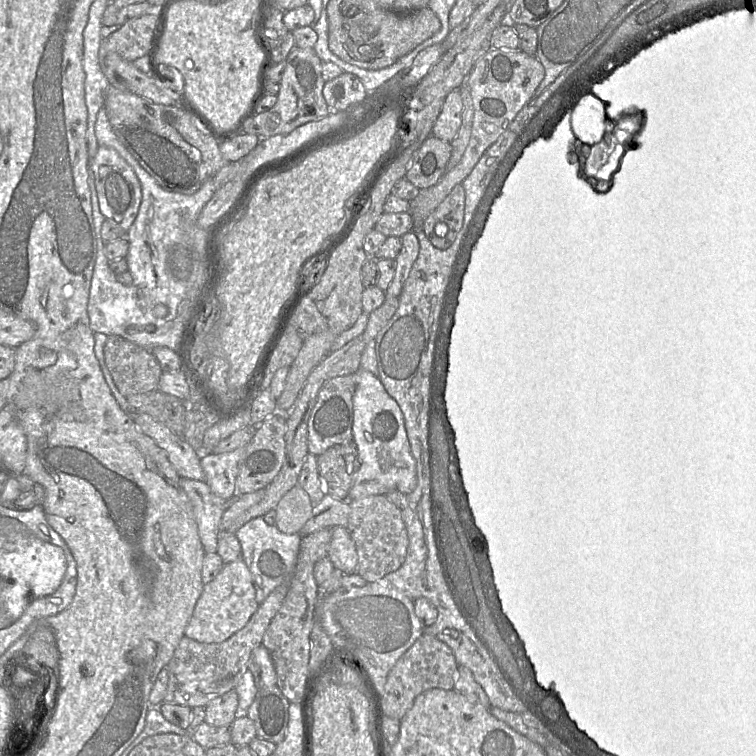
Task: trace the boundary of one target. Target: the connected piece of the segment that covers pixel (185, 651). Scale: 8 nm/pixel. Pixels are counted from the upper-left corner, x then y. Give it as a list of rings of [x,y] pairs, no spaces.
[[[290,582],[279,585],[259,604],[248,623],[221,643],[201,643],[183,636],[166,666],[168,685],[163,702],[191,709],[205,707],[213,699],[235,689],[242,675],[248,670],[252,651],[262,644],[264,633],[282,606],[289,587]]]

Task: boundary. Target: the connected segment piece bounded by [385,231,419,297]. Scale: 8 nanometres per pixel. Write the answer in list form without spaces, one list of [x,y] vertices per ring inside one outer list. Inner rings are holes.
[[[410,231],[401,237],[402,247],[395,258],[396,268],[393,280],[385,290],[386,297],[399,297],[412,265],[419,253],[419,241]]]

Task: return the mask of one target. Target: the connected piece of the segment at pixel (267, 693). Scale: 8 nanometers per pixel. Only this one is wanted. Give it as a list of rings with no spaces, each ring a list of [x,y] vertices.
[[[277,685],[258,689],[247,716],[253,721],[258,738],[280,743],[288,727],[290,702]]]

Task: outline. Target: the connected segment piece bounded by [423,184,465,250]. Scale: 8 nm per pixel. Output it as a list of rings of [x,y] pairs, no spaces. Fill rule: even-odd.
[[[457,184],[453,187],[449,195],[438,205],[438,207],[424,220],[423,231],[429,241],[434,247],[440,250],[447,249],[454,242],[458,232],[463,225],[464,218],[464,205],[465,205],[465,191],[462,184]],[[438,222],[445,222],[448,227],[448,233],[444,237],[439,237],[435,234],[434,226]]]

